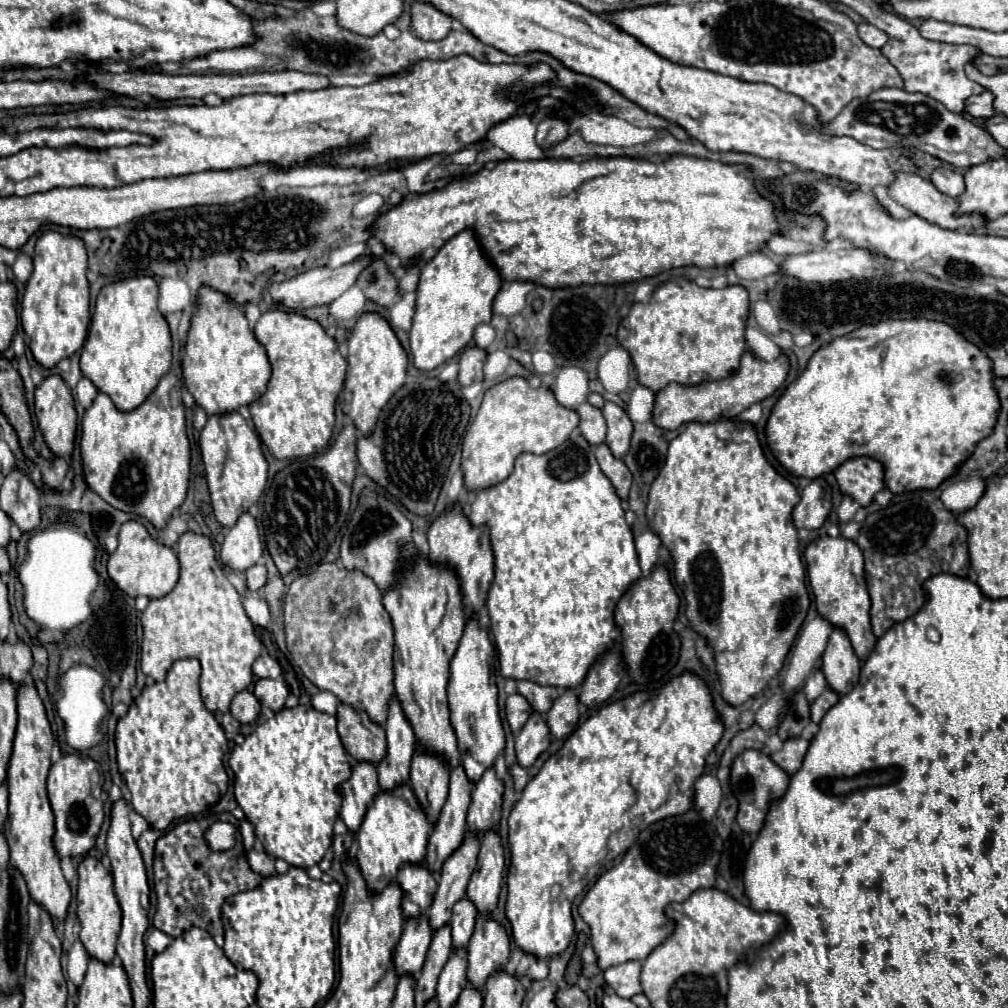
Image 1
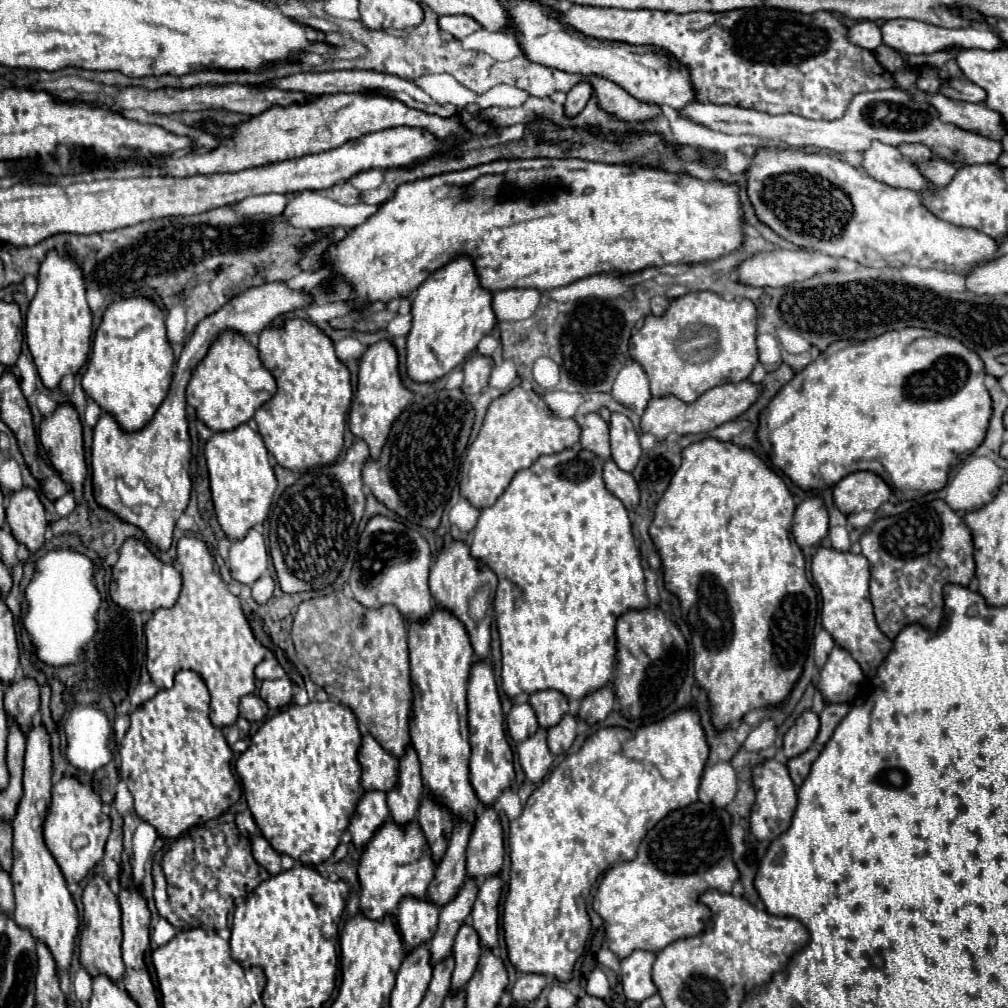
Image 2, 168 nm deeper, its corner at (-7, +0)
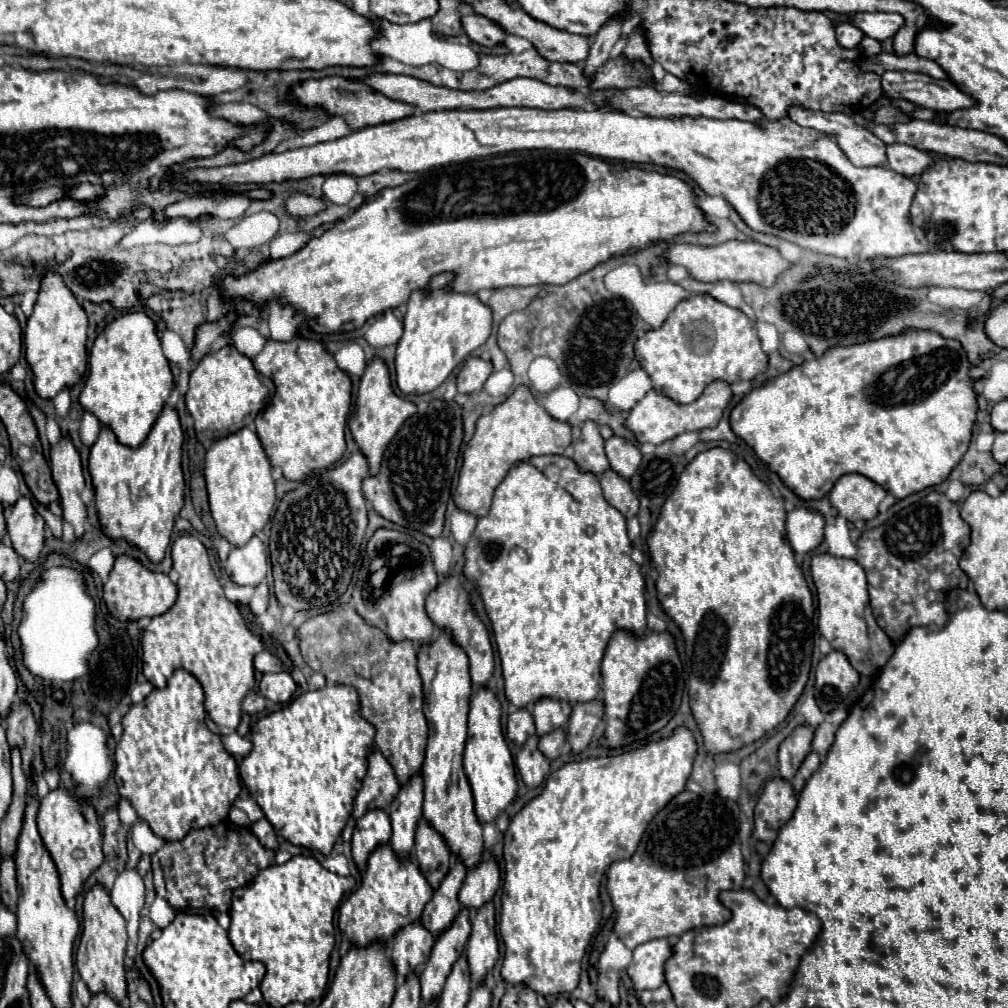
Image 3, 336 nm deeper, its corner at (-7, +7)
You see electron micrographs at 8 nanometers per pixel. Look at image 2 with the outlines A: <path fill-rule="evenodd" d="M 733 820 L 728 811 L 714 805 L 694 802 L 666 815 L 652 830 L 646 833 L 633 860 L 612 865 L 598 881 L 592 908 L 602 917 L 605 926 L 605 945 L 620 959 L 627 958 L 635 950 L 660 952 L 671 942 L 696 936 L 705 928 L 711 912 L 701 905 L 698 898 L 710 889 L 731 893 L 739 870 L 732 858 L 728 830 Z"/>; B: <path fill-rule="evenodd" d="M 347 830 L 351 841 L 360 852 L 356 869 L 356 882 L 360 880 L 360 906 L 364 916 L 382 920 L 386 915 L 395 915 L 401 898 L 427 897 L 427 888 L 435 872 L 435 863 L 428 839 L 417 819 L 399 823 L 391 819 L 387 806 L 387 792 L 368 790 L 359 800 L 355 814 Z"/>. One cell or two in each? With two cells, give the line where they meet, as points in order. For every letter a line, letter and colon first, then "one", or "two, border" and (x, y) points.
A: one
B: two, border (390, 819), (387, 818), (372, 833), (360, 852)

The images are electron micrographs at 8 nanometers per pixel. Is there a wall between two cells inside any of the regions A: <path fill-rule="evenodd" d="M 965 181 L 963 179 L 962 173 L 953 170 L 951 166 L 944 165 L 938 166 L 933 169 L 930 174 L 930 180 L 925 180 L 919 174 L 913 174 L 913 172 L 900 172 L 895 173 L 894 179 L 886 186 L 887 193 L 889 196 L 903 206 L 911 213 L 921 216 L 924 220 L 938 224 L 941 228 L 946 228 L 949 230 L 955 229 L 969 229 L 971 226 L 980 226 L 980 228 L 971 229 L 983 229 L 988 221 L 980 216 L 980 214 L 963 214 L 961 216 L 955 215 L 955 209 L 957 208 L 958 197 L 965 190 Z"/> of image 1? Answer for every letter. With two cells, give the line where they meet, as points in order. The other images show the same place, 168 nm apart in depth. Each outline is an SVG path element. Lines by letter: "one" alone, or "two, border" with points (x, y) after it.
A: two, border (929, 181), (944, 193), (957, 199)

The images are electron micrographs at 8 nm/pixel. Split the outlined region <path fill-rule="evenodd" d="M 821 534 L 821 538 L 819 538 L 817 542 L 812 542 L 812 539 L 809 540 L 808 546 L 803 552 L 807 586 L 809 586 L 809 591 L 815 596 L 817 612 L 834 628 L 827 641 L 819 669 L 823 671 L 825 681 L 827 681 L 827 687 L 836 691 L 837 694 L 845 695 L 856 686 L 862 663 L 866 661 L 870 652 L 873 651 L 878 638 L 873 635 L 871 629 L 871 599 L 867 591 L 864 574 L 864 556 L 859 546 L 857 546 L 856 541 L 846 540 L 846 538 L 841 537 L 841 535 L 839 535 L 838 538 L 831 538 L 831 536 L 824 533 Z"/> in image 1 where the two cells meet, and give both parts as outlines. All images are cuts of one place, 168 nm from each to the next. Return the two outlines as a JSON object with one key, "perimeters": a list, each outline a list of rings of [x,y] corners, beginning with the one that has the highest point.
{"perimeters":[[[[824,533],[817,540],[809,540],[803,552],[807,586],[815,596],[817,612],[833,628],[841,629],[851,641],[855,655],[864,663],[873,651],[878,638],[873,635],[870,623],[871,599],[867,591],[864,574],[864,556],[856,541],[838,536],[831,538]]],[[[834,628],[819,664],[827,687],[837,694],[848,694],[856,686],[861,668],[862,663],[855,655],[851,641],[843,630]]]]}

